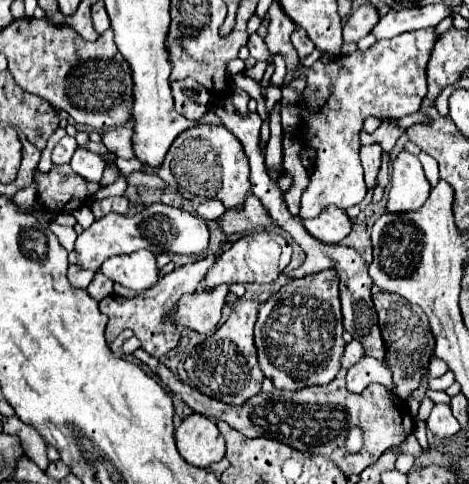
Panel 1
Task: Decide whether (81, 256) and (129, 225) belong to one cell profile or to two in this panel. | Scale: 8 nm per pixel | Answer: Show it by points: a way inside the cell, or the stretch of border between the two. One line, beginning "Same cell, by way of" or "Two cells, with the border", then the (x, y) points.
Same cell, by way of (105, 237)

